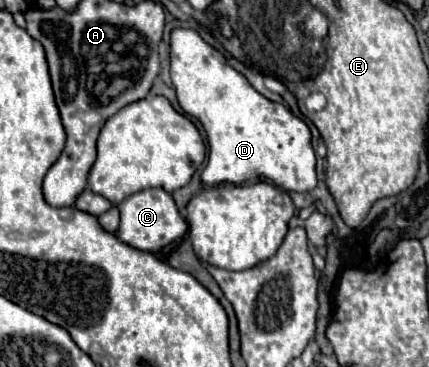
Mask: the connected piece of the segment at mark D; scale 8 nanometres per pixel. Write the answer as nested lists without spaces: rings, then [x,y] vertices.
[[[176,28],[170,38],[170,76],[176,90],[176,98],[180,108],[198,118],[208,134],[208,164],[202,170],[202,180],[206,184],[242,184],[246,180],[254,180],[254,176],[264,176],[272,180],[276,186],[288,192],[308,192],[316,186],[316,158],[310,144],[308,126],[296,118],[284,104],[272,102],[258,94],[248,80],[234,70],[226,58],[206,44],[198,32]]]

